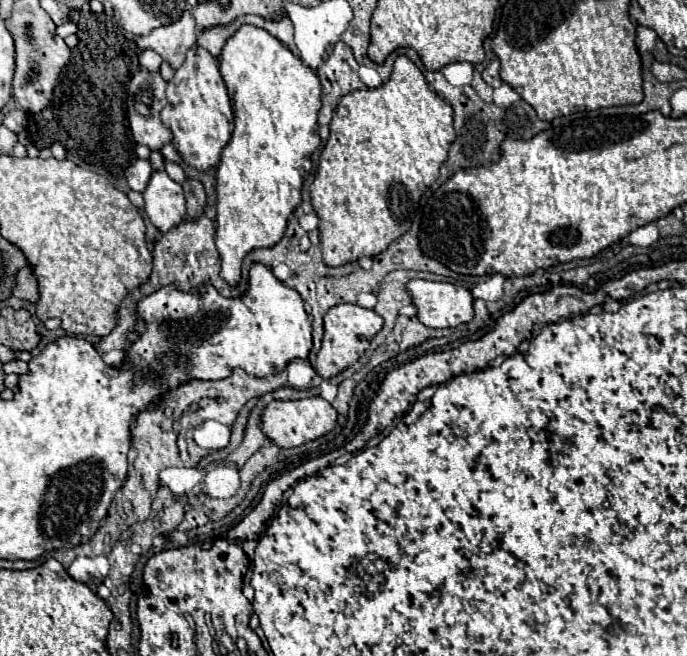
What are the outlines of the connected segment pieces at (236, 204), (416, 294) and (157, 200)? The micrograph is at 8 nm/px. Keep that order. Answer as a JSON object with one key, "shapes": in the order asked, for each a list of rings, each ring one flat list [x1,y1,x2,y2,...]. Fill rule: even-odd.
{"shapes":[[[240,26,236,30,234,36,230,36,222,48,222,54,220,54,220,74,226,82,226,88,228,88,228,94,232,98,232,108,234,108,234,132,232,132,232,138,230,142,226,144,226,148,222,150,222,158,220,158,220,164,218,164,218,176,216,176,216,194,218,194,218,202,216,202,216,222,218,222,218,228,216,228,216,248,220,252,220,258,222,258,222,278,230,284,238,284,240,280,240,266,242,266,242,258,246,256,246,252,250,252,252,248,270,248,274,244,280,242,280,238,284,236,286,232,286,226,288,226,288,216,294,212,294,208,300,204,300,190,302,190,302,184,304,184,304,178,308,176,308,172,312,170,312,162,310,162,310,154,318,148,320,144,320,136,318,136,318,110,320,110,320,92,322,92,322,84,320,84,320,78,318,74,306,66,296,54,292,54,278,38,274,38,272,34,268,34,266,30,262,28,256,28,256,26]],[[410,280,408,292,412,296,412,304,418,310,418,320,424,326,458,326,462,322,470,322,474,316,474,298,464,286,430,280]],[[164,170,152,172,152,178,148,180,148,186,144,190,144,200,146,216,160,232,178,226,178,222,186,218,182,186,174,182]]]}

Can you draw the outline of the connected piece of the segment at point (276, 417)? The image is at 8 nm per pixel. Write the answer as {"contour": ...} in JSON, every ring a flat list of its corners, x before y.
{"contour":[[304,398,304,400,272,400,260,418,260,430,280,448,302,446,310,440,316,440,328,434,336,424,336,410,322,398]]}

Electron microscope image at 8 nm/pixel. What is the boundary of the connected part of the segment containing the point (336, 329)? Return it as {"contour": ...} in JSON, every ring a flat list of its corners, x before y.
{"contour":[[338,304,332,306,326,316,324,316,324,338,322,338,322,348,316,356,316,372,322,378,332,378,352,366,370,346,370,340,380,332,382,328,382,318,368,308,360,308,356,304]]}

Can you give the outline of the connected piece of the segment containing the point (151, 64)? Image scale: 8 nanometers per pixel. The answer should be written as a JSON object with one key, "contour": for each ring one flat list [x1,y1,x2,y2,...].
{"contour":[[148,50,148,52,142,52,140,54,140,64,146,68,146,70,158,70,160,64,162,64,162,56,154,50]]}

